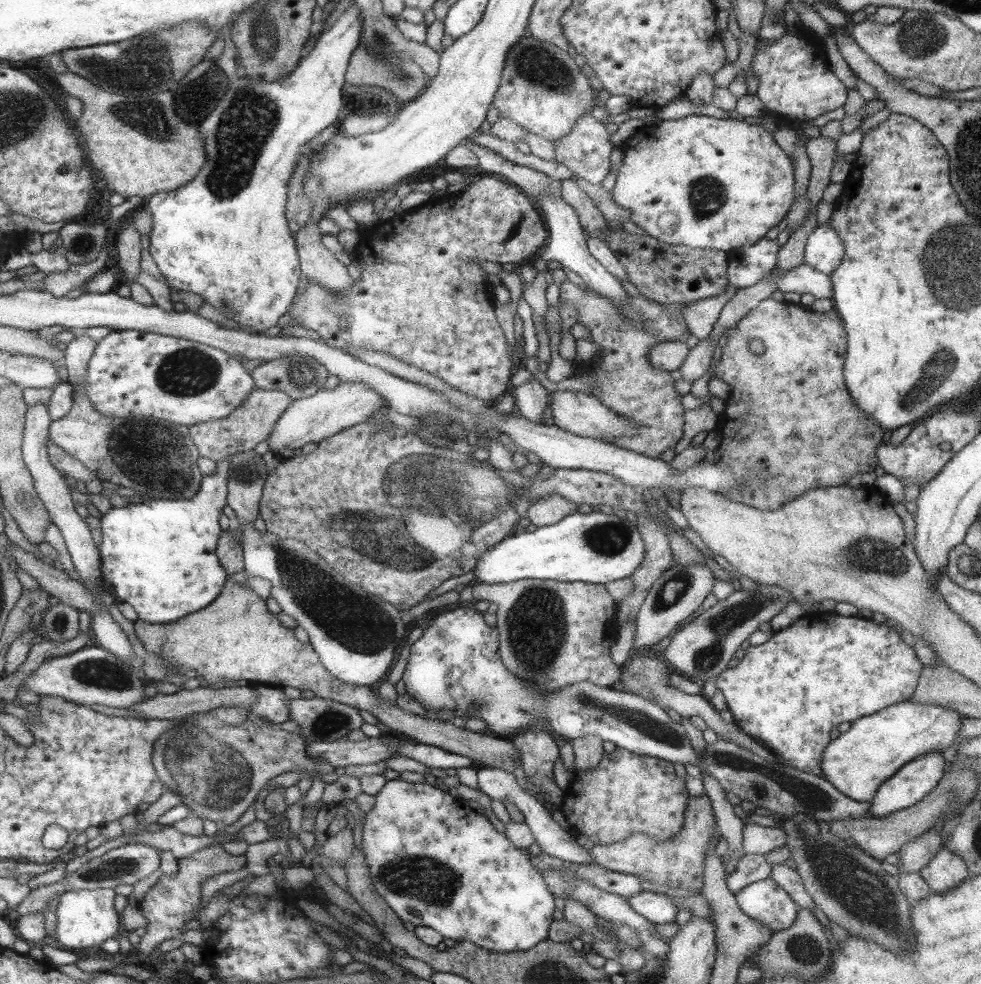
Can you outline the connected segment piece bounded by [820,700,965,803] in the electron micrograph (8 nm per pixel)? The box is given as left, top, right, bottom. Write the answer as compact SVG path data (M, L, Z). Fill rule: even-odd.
M905 700L851 721L847 732L827 743L820 754L822 777L844 796L856 802L870 802L884 780L903 764L929 751L941 751L955 738L963 715L957 710Z

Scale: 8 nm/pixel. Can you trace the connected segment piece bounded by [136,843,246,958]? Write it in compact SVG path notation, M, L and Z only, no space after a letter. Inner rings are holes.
M219 843L204 846L189 856L178 858L175 874L159 876L157 882L141 897L138 910L147 918L147 924L145 934L141 936L136 946L137 949L147 958L158 944L179 937L185 928L185 921L190 920L190 914L199 908L201 883L220 872L239 870L244 867L245 861L244 854L233 856L227 853Z

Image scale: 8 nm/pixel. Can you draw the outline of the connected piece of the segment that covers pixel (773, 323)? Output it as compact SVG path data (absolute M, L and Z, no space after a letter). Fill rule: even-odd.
M767 297L758 302L755 308L749 310L747 315L743 316L738 324L735 324L735 327L722 331L722 335L727 336L727 342L722 347L720 358L713 361L713 376L726 382L729 386L729 392L727 399L724 400L723 412L718 414L716 422L715 430L721 438L717 446L719 458L716 462L719 467L729 467L735 475L742 478L742 483L738 486L738 489L719 492L723 498L746 504L757 510L775 510L781 508L788 500L803 496L803 493L810 488L841 486L855 474L871 472L877 468L875 456L877 447L882 443L883 430L878 427L878 424L872 418L860 413L846 391L842 375L842 364L846 354L846 331L834 308L830 309L829 312L819 314L810 309L805 310L800 304L779 302ZM750 338L761 340L765 348L762 354L753 355L748 351L746 344Z

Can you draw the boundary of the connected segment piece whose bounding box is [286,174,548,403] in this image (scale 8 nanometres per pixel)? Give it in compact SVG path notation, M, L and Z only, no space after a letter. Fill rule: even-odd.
M482 174L477 182L469 184L469 186L461 192L439 196L437 198L432 196L428 203L421 204L421 206L417 208L411 208L407 210L405 214L396 214L386 222L379 221L379 224L373 229L360 227L357 230L360 235L359 242L354 247L355 258L361 263L361 266L358 266L360 272L359 277L355 278L350 284L350 287L345 289L342 293L332 293L331 291L324 290L323 287L320 287L317 283L308 279L305 290L300 294L296 294L294 300L291 301L291 304L288 306L286 313L297 323L297 327L309 329L317 333L320 340L327 346L341 349L348 344L352 344L355 348L376 350L377 352L388 354L405 364L414 365L415 368L420 368L440 378L443 382L447 383L447 386L471 398L479 398L483 402L491 403L507 390L507 380L511 376L509 368L511 368L511 364L516 361L517 357L513 352L510 355L510 351L507 350L507 342L503 337L503 332L493 312L495 300L490 296L493 286L486 282L485 272L481 269L479 264L483 261L502 265L505 263L517 264L525 262L525 260L530 262L535 260L539 256L548 238L541 219L532 198L525 196L525 194L515 186L510 186L509 183L502 182L502 179L497 176Z

